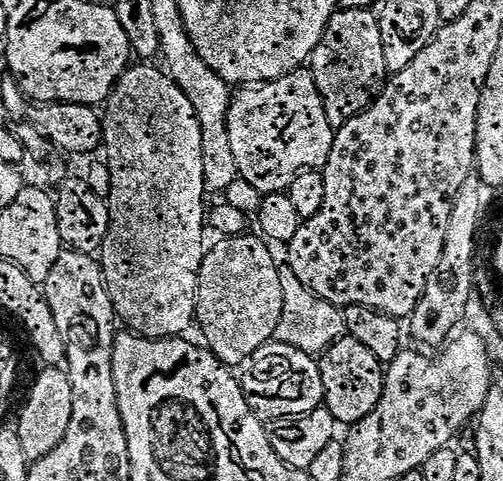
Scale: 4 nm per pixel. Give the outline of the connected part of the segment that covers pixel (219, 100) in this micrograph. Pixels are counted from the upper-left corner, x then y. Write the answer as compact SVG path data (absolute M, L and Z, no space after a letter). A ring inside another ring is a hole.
M187 39L181 41L161 40L160 52L166 72L178 88L194 103L198 123L202 127L202 167L204 168L204 187L209 194L224 193L232 184L237 184L240 172L234 163L234 150L230 147L228 130L228 108L234 93L229 85L198 55L198 47Z

